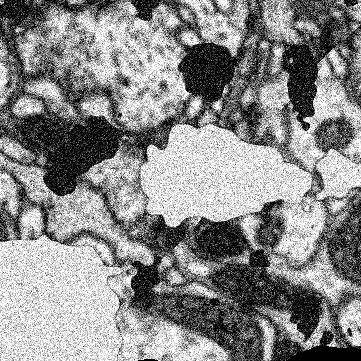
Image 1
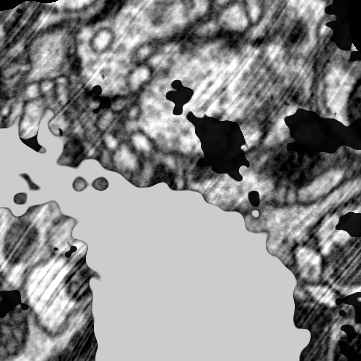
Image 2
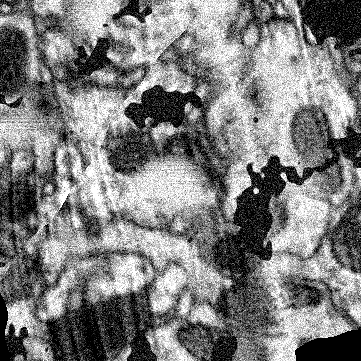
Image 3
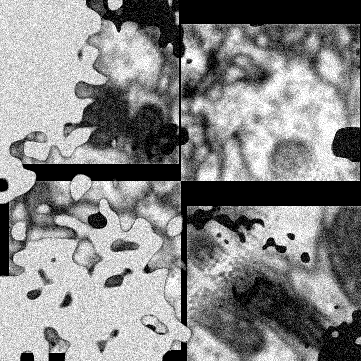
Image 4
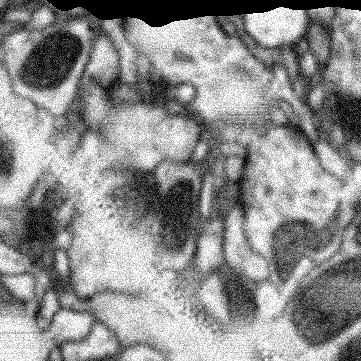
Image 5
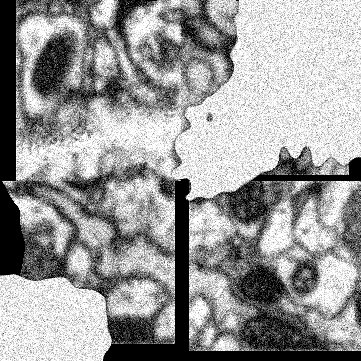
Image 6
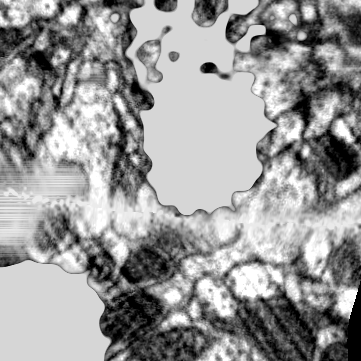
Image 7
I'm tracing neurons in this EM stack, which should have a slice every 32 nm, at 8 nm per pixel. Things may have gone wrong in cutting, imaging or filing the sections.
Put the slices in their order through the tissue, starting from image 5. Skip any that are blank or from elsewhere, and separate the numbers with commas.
5, 4, 3, 6, 7, 2, 1

